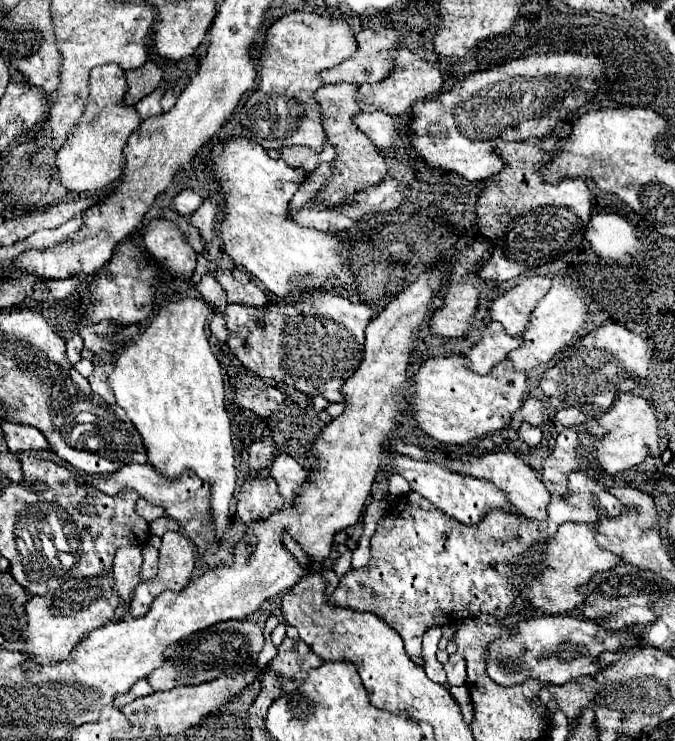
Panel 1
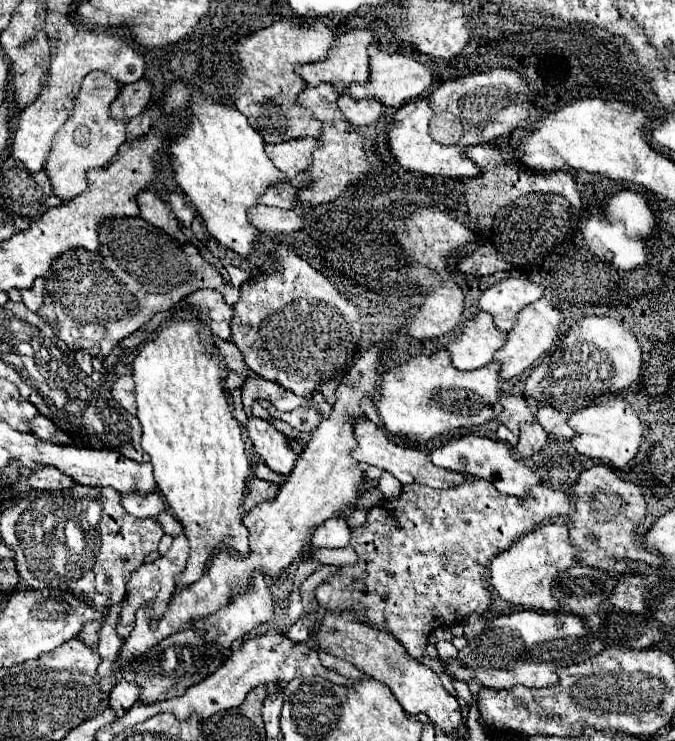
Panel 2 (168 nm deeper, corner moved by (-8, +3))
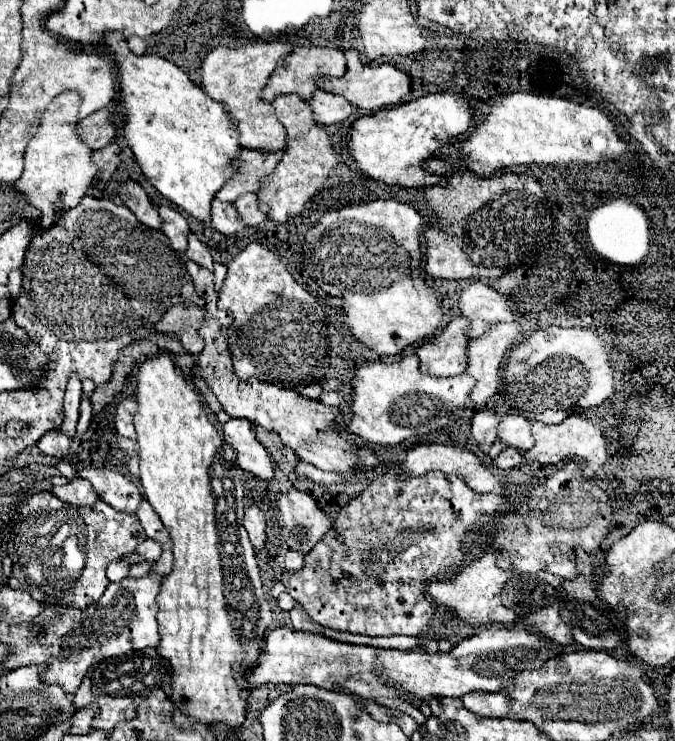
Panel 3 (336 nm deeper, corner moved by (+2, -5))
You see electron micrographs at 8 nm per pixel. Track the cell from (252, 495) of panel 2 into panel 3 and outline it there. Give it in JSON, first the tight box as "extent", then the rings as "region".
{"extent":[243,505,265,551],"region":[[[257,505],[247,507],[245,517],[243,517],[243,525],[249,533],[249,539],[255,547],[255,551],[261,551],[265,545],[265,513]]]}

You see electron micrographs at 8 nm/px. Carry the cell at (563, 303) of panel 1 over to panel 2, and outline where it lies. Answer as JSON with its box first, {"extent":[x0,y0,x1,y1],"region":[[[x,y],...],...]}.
{"extent":[495,297,563,381],"region":[[[541,297],[539,301],[535,301],[533,305],[527,305],[519,317],[515,327],[507,333],[507,341],[505,345],[495,353],[495,361],[501,363],[501,381],[509,381],[511,377],[523,373],[525,369],[529,369],[541,355],[545,355],[547,351],[551,351],[551,347],[555,345],[555,341],[561,335],[561,321],[563,315],[559,311],[559,307],[551,301],[551,297]]]}

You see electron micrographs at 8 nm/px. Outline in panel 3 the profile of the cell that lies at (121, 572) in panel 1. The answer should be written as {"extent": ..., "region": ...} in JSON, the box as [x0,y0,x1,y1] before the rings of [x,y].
{"extent":[75,669,93,707],"region":[[[93,669],[87,673],[87,677],[83,679],[83,683],[79,685],[77,693],[75,693],[75,707],[85,707],[93,701]]]}

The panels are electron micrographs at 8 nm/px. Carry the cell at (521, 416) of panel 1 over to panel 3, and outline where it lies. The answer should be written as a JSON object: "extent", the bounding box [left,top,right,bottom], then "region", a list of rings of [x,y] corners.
{"extent":[473,411,503,454],"region":[[[479,411],[475,413],[473,417],[473,433],[479,435],[479,443],[481,443],[481,449],[485,454],[488,454],[487,447],[493,445],[497,441],[497,425],[501,423],[503,415],[501,413],[491,413],[491,411]]]}

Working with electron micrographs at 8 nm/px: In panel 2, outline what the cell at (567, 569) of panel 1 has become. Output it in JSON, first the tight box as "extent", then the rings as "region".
{"extent":[489,523,577,611],"region":[[[545,523],[539,529],[523,535],[511,549],[495,555],[489,565],[491,591],[507,603],[523,605],[533,611],[557,611],[559,603],[551,595],[551,583],[559,571],[577,563],[577,549],[569,543],[569,531],[559,523]]]}

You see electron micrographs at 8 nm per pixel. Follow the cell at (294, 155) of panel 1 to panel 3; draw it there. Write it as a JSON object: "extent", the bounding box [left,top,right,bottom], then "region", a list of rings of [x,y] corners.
{"extent":[217,149,283,203],"region":[[[243,149],[241,151],[241,173],[229,181],[221,193],[217,193],[219,201],[233,203],[239,195],[257,191],[261,181],[273,175],[273,169],[283,159],[283,151],[263,151],[263,149]]]}

